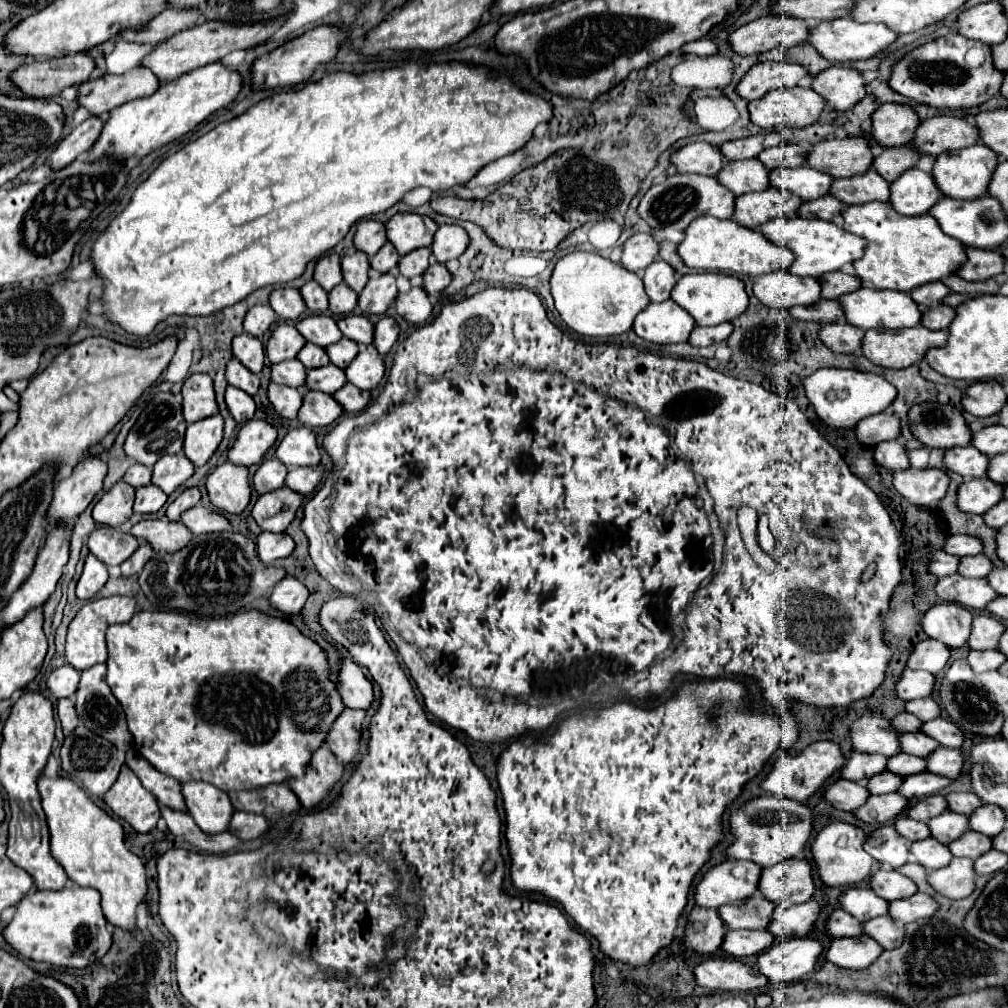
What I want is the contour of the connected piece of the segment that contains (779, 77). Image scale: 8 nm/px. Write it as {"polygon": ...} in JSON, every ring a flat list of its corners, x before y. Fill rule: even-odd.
{"polygon":[[759,62,749,68,749,72,735,86,735,92,745,100,759,100,769,90,791,88,795,86,807,70,797,64,779,64,779,62]]}

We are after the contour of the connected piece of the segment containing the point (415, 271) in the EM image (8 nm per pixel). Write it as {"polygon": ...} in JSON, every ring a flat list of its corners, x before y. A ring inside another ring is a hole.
{"polygon":[[421,248,421,250,413,250,409,254,405,254,401,260,399,260,399,274,405,276,405,278,415,278,415,276,421,276,427,266,429,266,429,256,431,256,431,250,429,248]]}

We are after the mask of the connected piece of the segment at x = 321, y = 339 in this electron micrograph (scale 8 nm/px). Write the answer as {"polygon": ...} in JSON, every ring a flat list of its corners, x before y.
{"polygon":[[313,314,313,316,307,316,303,320,299,320,295,324,295,328,301,332,301,336,311,342,311,344,317,344,321,348,327,348,329,344,337,342,341,338,341,332,337,328,337,322,327,316,327,314]]}

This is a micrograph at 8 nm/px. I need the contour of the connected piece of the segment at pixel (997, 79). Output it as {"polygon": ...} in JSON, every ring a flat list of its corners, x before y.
{"polygon":[[957,32,941,36,927,42,891,66,891,76,887,80,889,88,933,108,973,108,981,106,999,92,1003,72,993,66,991,46,983,42,973,42]]}

